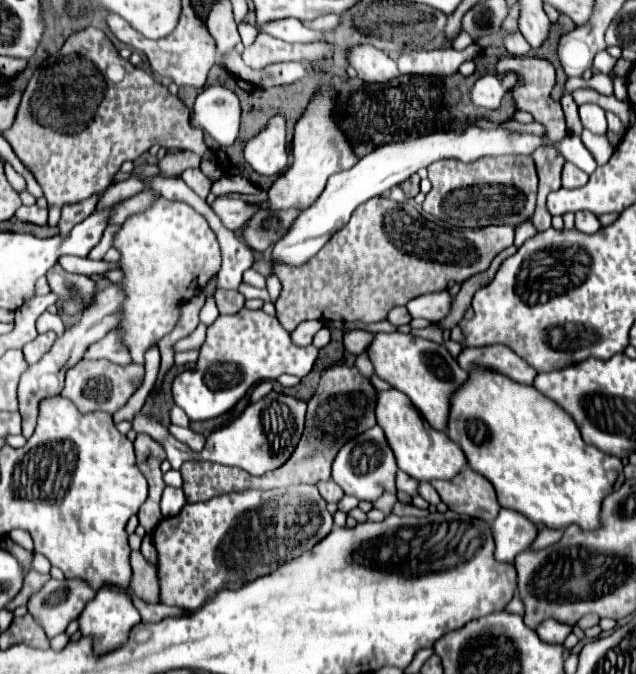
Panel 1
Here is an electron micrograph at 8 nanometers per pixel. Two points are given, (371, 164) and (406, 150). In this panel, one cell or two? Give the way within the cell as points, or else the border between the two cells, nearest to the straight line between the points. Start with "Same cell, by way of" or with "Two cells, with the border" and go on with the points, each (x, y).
Same cell, by way of (388, 163)

